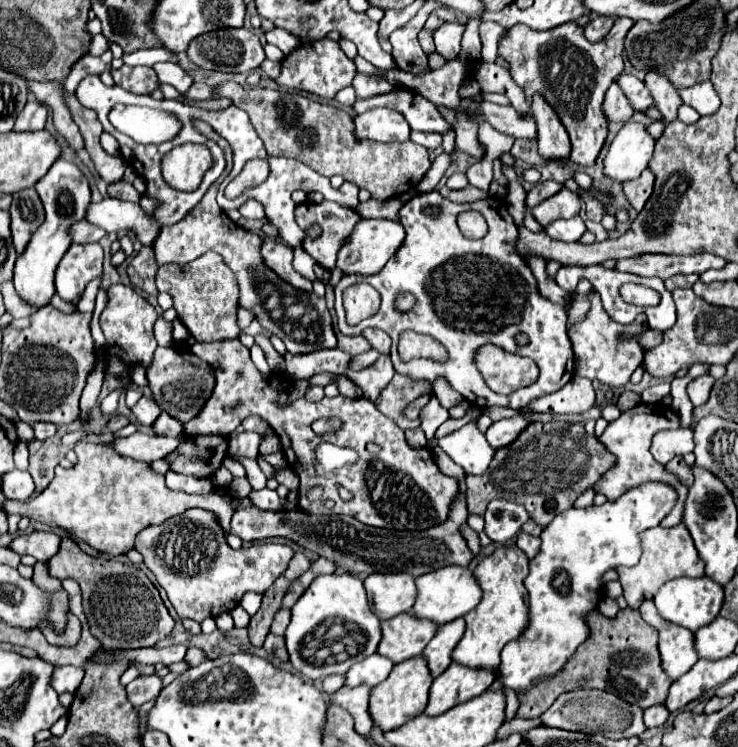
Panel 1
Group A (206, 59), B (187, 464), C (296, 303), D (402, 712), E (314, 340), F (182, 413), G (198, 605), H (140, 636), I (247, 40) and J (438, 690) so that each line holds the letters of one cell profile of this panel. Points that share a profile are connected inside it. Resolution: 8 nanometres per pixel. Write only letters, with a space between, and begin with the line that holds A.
A I
B
C E
D
F
G
H
J

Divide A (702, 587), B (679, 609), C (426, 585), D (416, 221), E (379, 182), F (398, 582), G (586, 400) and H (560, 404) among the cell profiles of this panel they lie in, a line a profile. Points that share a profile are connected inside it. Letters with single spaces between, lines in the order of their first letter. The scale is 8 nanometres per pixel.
A B
C
D
E
F
G H

